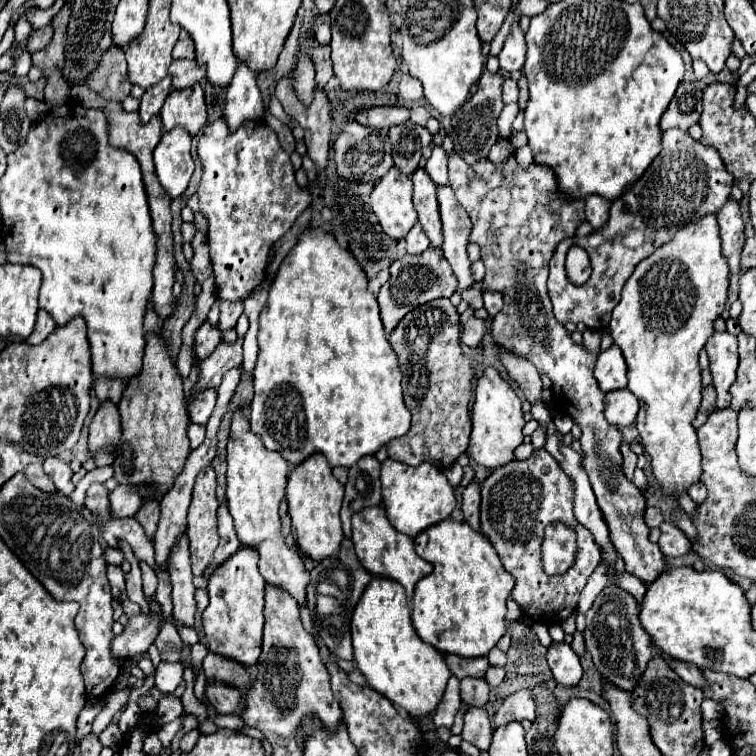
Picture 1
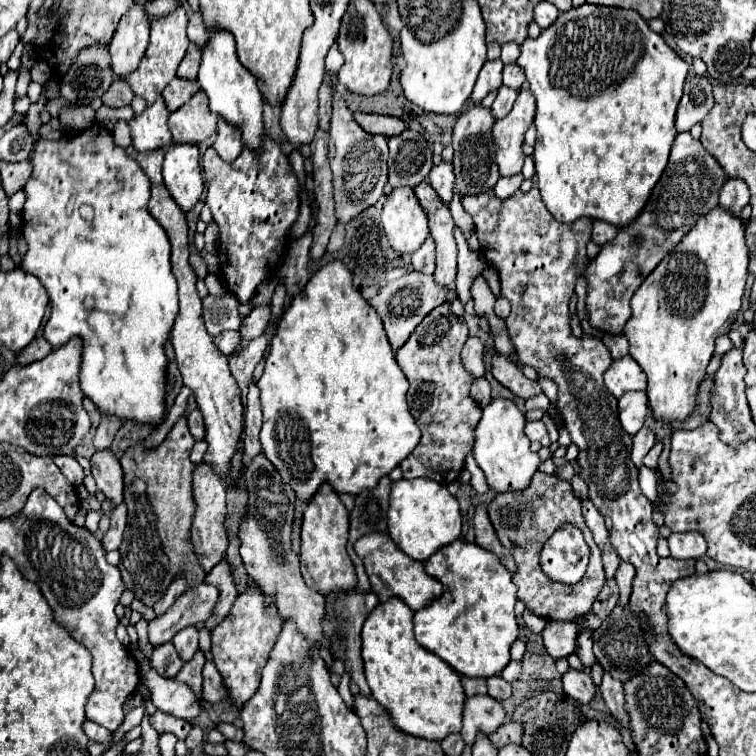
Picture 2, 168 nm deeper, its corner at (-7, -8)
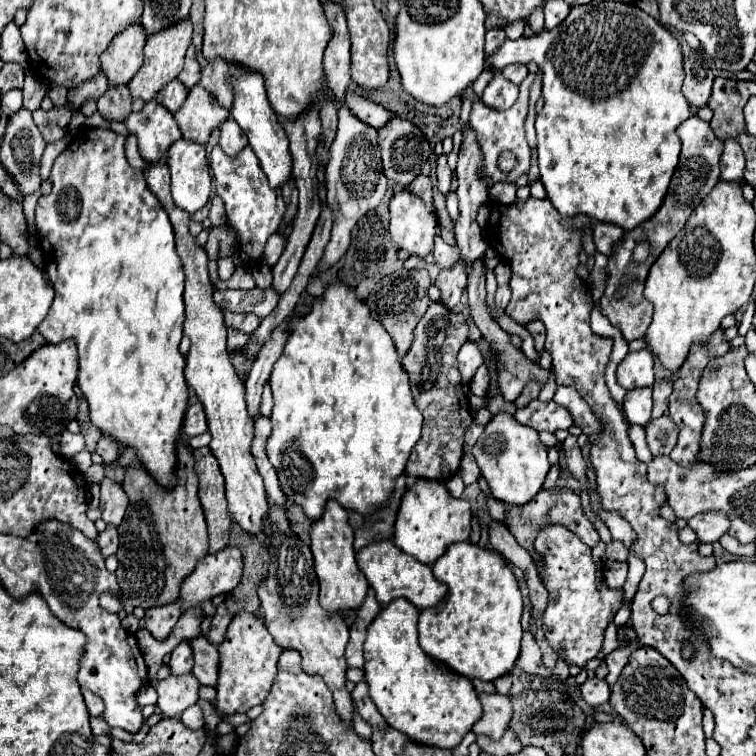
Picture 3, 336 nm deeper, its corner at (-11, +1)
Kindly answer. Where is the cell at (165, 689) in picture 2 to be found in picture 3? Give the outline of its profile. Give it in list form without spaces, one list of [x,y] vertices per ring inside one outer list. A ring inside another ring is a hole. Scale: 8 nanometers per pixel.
[[[192,673],[170,675],[168,679],[156,685],[158,691],[158,707],[166,717],[180,717],[184,709],[198,701],[200,683]]]

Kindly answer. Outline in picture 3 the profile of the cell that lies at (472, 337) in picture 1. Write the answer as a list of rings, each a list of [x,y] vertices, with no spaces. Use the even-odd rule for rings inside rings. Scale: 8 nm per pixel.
[[[466,341],[458,353],[458,369],[462,373],[462,381],[464,381],[464,391],[468,393],[468,385],[476,373],[476,369],[484,363],[482,353],[478,349],[476,341]]]

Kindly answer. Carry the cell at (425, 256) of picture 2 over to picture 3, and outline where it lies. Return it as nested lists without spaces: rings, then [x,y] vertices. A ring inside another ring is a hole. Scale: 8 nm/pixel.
[[[436,235],[432,255],[434,255],[434,261],[436,261],[438,267],[448,267],[448,265],[454,265],[454,263],[456,263],[458,251],[456,251],[456,247],[454,247],[450,241],[446,241],[442,235]]]

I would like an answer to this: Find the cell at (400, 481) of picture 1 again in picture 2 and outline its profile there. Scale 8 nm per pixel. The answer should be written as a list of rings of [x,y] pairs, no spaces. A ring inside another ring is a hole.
[[[430,478],[398,480],[392,484],[390,510],[388,510],[388,536],[394,544],[418,562],[426,562],[442,546],[458,540],[462,532],[462,516],[456,498],[446,486],[436,484]]]

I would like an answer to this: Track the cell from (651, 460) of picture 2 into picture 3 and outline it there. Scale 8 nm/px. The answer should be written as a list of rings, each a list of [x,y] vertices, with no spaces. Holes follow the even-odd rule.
[[[668,415],[650,421],[646,425],[646,441],[652,451],[652,455],[670,455],[670,451],[676,445],[676,425],[672,425],[672,419]]]

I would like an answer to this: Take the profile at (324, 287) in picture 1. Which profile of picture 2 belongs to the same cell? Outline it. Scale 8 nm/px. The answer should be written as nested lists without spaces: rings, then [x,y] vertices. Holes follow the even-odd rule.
[[[340,260],[314,272],[304,292],[292,298],[270,342],[258,388],[264,412],[260,430],[262,452],[278,470],[282,482],[290,484],[296,498],[304,504],[310,502],[322,484],[330,484],[338,494],[352,496],[372,490],[420,442],[420,428],[406,404],[408,380],[396,364],[376,310],[354,288],[352,274]]]

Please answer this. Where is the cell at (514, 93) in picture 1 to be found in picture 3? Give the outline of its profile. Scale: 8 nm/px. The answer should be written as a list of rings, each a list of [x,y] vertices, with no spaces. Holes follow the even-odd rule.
[[[500,73],[498,77],[494,77],[494,81],[486,87],[482,101],[492,107],[492,109],[510,109],[514,105],[514,101],[518,99],[518,85],[510,83],[508,79],[504,79]]]

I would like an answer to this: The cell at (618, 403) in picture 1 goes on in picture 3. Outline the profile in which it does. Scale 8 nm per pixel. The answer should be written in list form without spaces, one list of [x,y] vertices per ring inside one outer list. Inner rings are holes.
[[[636,387],[624,397],[624,415],[630,423],[646,425],[652,411],[652,387]]]

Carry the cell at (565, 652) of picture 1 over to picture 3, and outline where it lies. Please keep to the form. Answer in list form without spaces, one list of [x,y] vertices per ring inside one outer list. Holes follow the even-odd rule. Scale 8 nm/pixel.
[[[594,677],[594,679],[586,679],[586,683],[580,685],[582,697],[590,707],[598,707],[602,703],[606,703],[610,699],[610,687],[606,681]]]

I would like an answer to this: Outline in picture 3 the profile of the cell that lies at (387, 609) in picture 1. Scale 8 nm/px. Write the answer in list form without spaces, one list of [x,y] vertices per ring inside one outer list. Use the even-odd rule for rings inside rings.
[[[402,597],[390,601],[386,607],[380,609],[380,613],[368,625],[368,635],[364,643],[364,659],[366,659],[364,673],[370,685],[370,697],[374,705],[378,707],[378,711],[386,717],[386,723],[390,727],[394,727],[396,731],[402,731],[414,741],[420,741],[422,745],[436,745],[436,747],[452,749],[472,729],[474,721],[480,719],[482,705],[468,677],[460,677],[452,669],[436,663],[430,655],[424,655],[418,643],[418,631],[416,631],[418,613],[420,611]]]

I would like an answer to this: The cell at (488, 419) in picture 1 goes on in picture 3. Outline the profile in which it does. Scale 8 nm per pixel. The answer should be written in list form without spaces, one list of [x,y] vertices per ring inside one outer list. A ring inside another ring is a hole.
[[[496,413],[486,425],[484,433],[478,437],[472,455],[480,465],[482,475],[486,477],[492,495],[504,503],[522,505],[528,503],[544,483],[544,477],[550,469],[546,447],[538,439],[538,431],[526,425],[520,425],[510,413]]]

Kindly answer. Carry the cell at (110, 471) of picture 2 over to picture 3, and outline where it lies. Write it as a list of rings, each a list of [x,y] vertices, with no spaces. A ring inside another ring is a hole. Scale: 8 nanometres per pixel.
[[[104,477],[100,487],[102,487],[102,497],[100,497],[102,519],[106,523],[120,525],[120,521],[124,517],[124,511],[128,507],[128,495],[124,493],[122,483],[116,483],[116,481]]]

